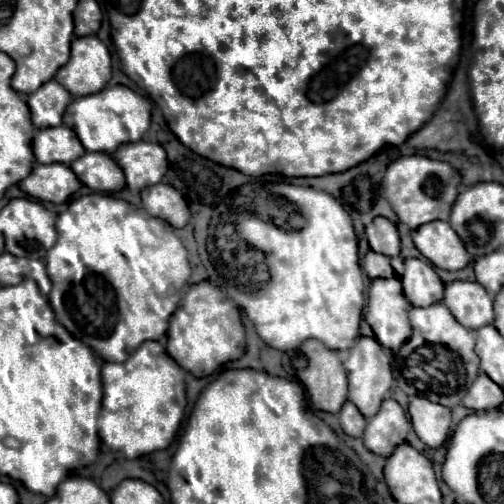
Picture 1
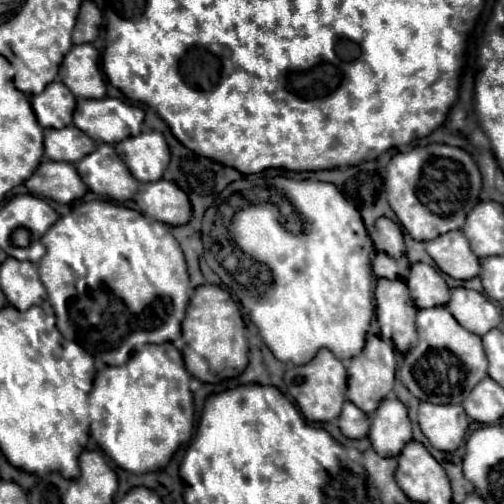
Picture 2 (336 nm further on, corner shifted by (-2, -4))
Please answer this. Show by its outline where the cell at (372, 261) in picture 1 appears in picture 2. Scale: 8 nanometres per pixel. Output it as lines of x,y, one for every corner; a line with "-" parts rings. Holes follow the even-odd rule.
378,253
376,259
372,261
374,267
374,275
376,277
386,277
386,279
398,279
398,265
396,261
386,255
386,253

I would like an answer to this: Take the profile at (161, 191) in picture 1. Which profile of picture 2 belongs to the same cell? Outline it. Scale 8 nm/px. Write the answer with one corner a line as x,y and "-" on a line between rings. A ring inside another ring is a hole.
166,179
142,183
136,195
136,203
144,215
168,225
186,225
192,215
186,193

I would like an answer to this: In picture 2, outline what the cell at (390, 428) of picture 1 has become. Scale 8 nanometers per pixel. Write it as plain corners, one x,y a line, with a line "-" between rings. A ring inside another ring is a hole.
386,399
372,415
368,439
382,457
396,457
412,439
412,427
406,407
398,399

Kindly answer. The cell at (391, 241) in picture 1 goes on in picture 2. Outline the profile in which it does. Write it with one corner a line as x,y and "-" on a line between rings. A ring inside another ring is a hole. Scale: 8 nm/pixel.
380,217
376,221
376,229
378,229
378,241
376,241
376,249
388,253
394,259
400,259
404,255
404,237
402,237
402,229
386,217

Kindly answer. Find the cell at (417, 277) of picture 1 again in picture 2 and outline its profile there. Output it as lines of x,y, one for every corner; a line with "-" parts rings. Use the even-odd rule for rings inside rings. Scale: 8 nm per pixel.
414,263
410,267
406,285
410,289
410,297
414,299
416,307
420,307
420,309
446,305
450,299
448,285
440,277
440,273
426,263

